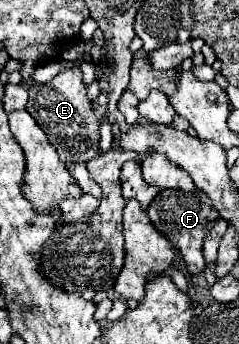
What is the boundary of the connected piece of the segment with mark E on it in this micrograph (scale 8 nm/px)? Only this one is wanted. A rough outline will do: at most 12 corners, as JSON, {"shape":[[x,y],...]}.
{"shape":[[79,67],[33,83],[27,111],[61,161],[99,151]]}

